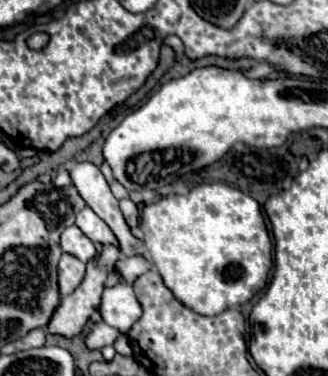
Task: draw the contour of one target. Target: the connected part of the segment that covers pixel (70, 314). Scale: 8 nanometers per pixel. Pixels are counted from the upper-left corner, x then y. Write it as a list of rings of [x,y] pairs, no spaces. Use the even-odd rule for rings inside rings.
[[[104,245],[102,251],[100,251],[100,255],[92,257],[92,259],[86,263],[84,281],[74,289],[74,293],[62,297],[60,307],[56,309],[56,313],[52,315],[52,319],[50,319],[50,323],[48,323],[48,329],[50,329],[52,333],[64,335],[64,337],[74,337],[74,335],[78,335],[78,333],[86,327],[90,315],[92,315],[92,313],[96,311],[96,307],[100,305],[100,297],[102,297],[102,291],[104,291],[104,281],[106,281],[110,269],[114,267],[114,263],[116,263],[118,259],[120,259],[120,251],[118,251],[116,247],[112,247],[112,245]]]

